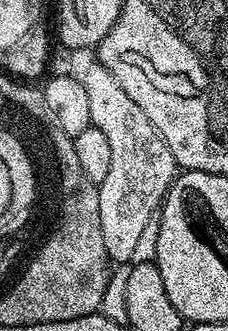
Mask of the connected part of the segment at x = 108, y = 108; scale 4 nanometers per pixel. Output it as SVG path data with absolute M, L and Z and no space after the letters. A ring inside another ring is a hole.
M92 63L81 73L81 80L89 99L91 124L97 127L97 131L103 132L109 143L109 172L97 185L105 250L111 263L131 263L135 261L133 251L145 232L145 223L160 212L163 198L175 182L177 166L173 151L169 151L157 127L149 123L149 115L145 115L145 111L141 111L141 107L137 107L129 95L125 95L121 83L113 79L104 65Z

